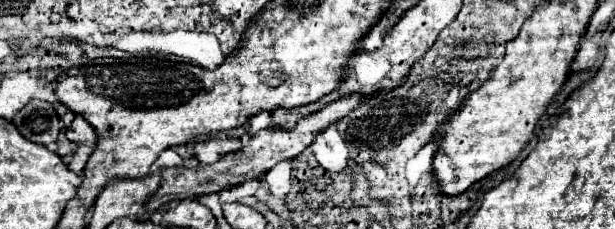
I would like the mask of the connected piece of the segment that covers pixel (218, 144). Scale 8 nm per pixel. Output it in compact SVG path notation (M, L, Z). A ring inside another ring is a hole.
M210 137L206 141L200 141L194 149L194 155L196 159L202 163L202 165L212 165L216 161L220 161L224 155L228 153L236 153L236 149L240 149L242 143L240 139L232 139L232 137L226 137L226 139L220 139L220 137Z

